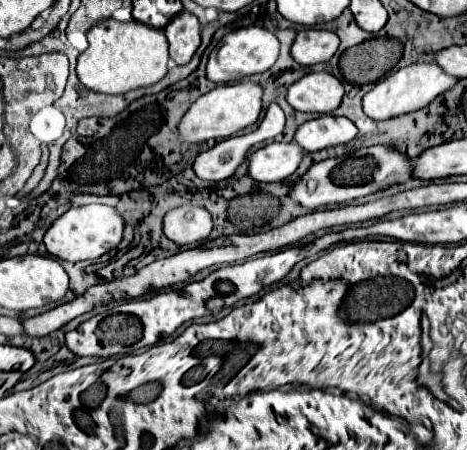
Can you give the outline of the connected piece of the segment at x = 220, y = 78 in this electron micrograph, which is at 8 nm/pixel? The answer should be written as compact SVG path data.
M248 26L248 28L234 30L222 38L222 46L218 48L218 54L214 58L210 58L210 62L206 66L208 80L212 80L216 84L228 84L228 82L240 82L244 76L266 72L274 66L274 62L278 58L278 48L280 48L278 38L272 32L268 32L266 28Z

